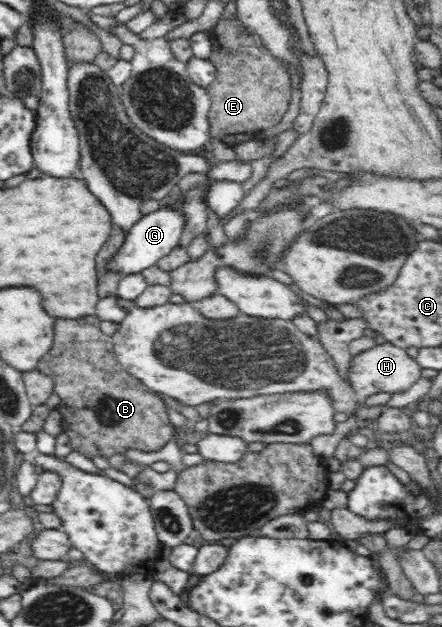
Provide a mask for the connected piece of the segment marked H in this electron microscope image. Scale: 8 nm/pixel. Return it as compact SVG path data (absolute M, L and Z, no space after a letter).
M383 343L352 356L348 380L359 396L367 398L381 392L393 394L407 390L421 377L421 369L420 364L405 349L395 344Z

